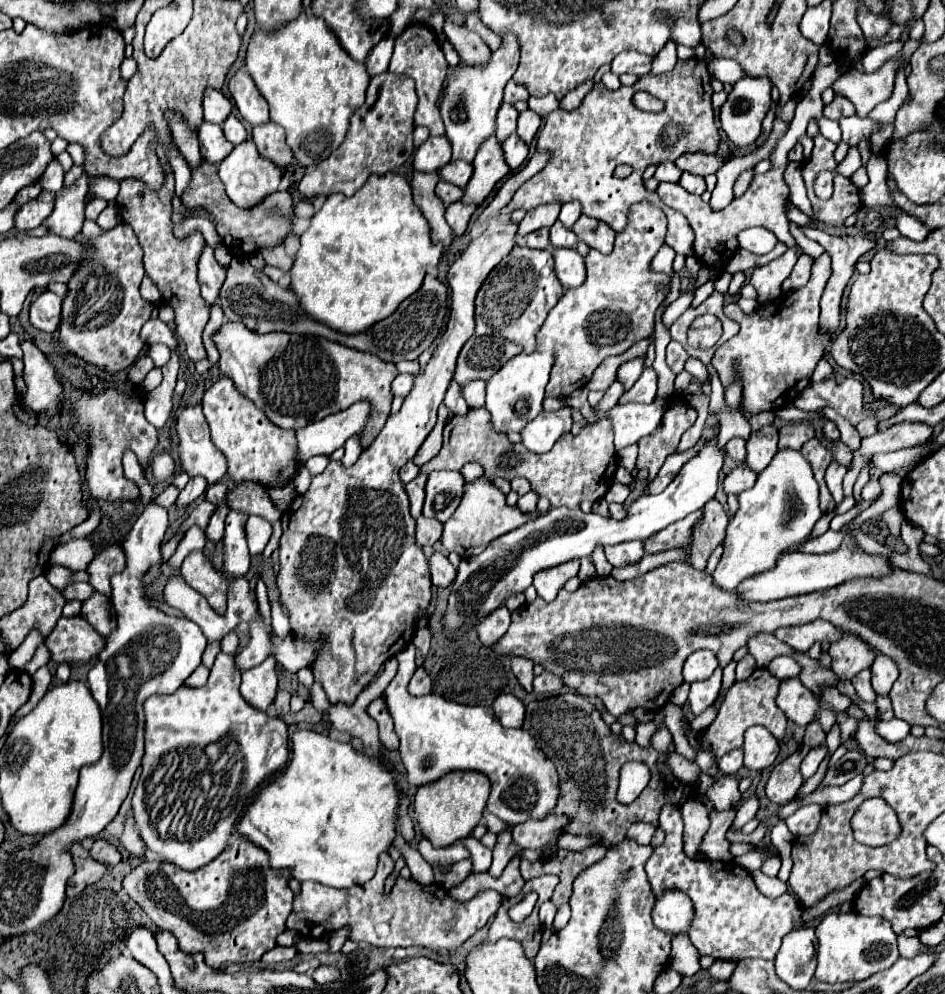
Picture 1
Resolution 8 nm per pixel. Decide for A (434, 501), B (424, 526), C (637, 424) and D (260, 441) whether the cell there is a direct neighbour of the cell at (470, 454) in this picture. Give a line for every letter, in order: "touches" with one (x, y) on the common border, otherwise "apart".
A: touches (443, 469)
B: apart
C: touches (613, 432)
D: apart

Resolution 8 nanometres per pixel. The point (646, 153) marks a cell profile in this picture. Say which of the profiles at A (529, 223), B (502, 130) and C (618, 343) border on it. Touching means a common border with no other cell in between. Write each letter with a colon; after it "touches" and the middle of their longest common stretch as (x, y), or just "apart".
A: touches (544, 203)
B: apart
C: touches (655, 206)

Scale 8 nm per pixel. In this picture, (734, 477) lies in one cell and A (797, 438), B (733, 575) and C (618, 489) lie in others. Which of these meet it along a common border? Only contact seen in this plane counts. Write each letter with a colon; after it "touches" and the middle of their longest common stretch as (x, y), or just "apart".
A: apart
B: touches (749, 488)
C: apart

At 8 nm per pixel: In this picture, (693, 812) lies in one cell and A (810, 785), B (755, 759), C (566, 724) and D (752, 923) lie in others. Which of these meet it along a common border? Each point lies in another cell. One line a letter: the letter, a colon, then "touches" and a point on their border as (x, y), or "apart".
A: apart
B: apart
C: touches (686, 801)
D: touches (682, 837)

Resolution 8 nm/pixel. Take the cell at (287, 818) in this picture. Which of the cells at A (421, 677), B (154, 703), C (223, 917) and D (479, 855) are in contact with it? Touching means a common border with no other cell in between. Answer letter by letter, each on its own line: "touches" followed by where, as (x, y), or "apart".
A: apart
B: touches (247, 803)
C: touches (267, 855)
D: apart

